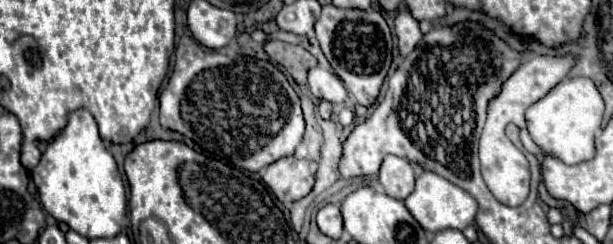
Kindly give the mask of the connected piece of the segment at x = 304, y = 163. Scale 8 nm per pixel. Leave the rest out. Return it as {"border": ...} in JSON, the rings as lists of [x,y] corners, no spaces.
{"border":[[[284,156],[266,168],[266,178],[262,170],[262,180],[270,186],[280,202],[294,202],[304,198],[314,186],[314,172],[310,170],[310,160],[296,156]]]}

